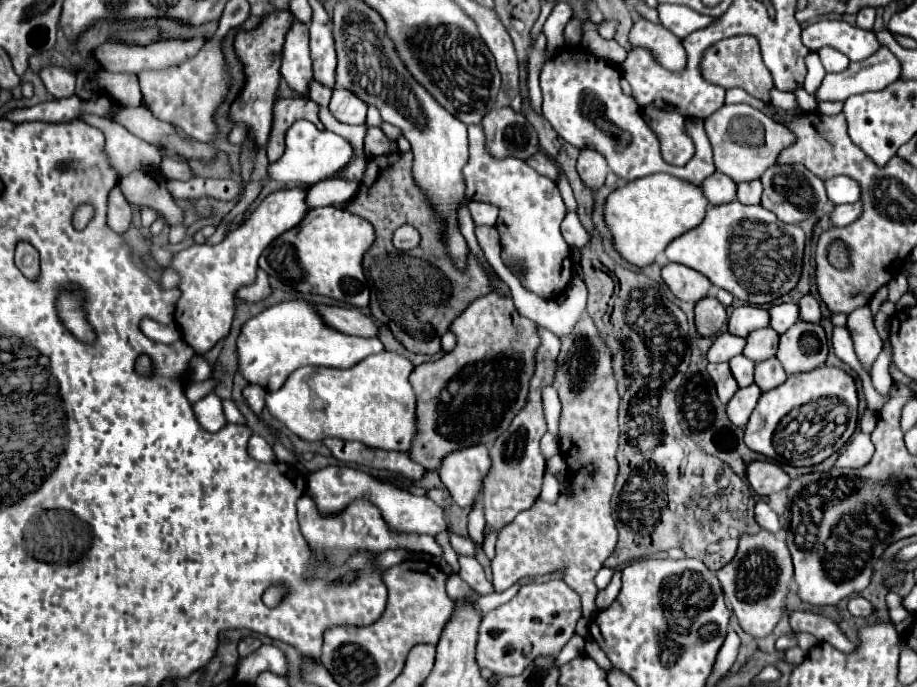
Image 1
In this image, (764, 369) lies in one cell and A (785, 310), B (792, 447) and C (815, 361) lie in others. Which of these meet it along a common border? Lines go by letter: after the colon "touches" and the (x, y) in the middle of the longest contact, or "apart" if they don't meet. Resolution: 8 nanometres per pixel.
A: apart
B: touches (776, 386)
C: touches (781, 365)

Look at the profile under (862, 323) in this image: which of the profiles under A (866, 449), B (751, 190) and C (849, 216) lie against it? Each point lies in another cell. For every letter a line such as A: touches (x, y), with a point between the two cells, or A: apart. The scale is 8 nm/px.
A: apart
B: apart
C: apart

